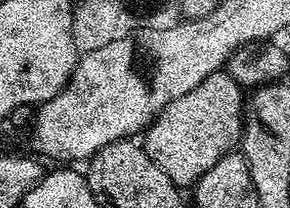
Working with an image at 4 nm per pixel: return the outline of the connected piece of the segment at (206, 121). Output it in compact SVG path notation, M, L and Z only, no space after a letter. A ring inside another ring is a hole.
M226 71L211 73L194 91L186 91L186 95L174 99L156 114L143 134L142 144L150 159L170 175L174 184L192 187L218 159L237 148L245 116L246 93L242 86Z

